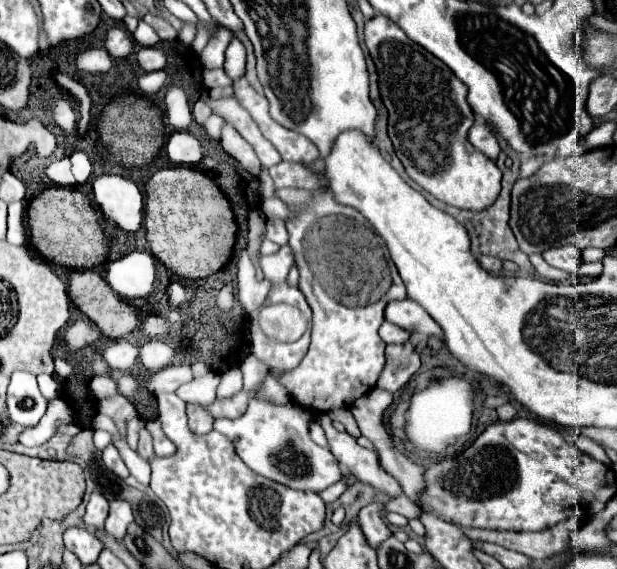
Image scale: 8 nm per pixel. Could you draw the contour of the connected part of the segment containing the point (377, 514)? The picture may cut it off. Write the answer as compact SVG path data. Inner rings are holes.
M369 504L359 512L359 528L367 536L367 542L371 544L373 550L391 536L391 530L387 528L383 516L381 516L383 504Z

